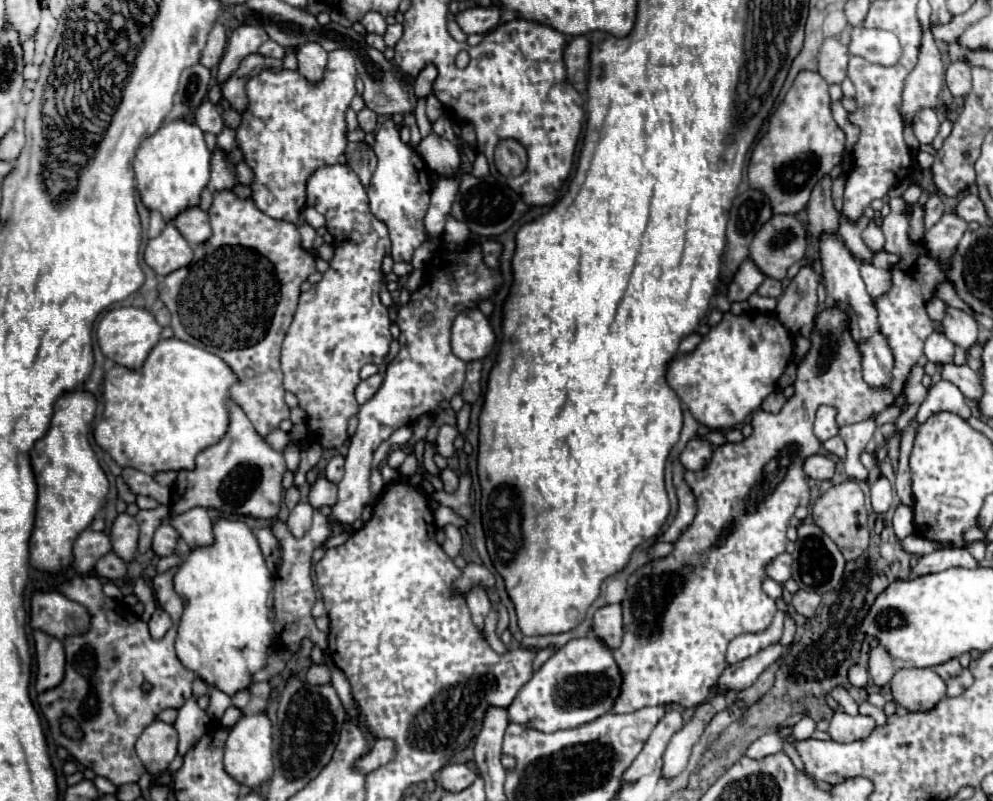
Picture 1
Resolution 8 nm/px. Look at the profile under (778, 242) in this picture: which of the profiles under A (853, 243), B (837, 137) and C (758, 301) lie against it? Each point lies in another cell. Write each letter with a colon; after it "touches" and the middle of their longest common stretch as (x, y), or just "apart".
A: apart
B: touches (786, 213)
C: apart

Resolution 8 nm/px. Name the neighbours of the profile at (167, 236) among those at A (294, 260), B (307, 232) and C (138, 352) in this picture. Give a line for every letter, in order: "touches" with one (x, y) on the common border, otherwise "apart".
A: touches (180, 267)
B: apart
C: apart

